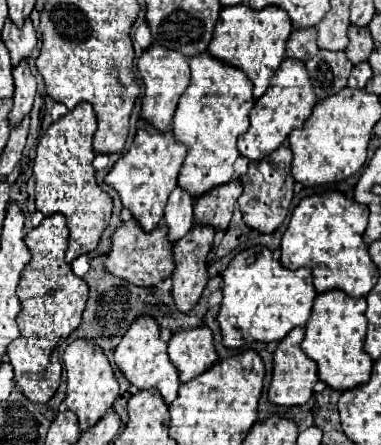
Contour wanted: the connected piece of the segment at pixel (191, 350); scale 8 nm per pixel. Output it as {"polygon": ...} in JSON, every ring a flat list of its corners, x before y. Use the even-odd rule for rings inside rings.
{"polygon":[[199,324,195,328,177,330,169,340,169,358,177,366,181,382,189,382,203,374,217,362,213,332,209,326]]}

